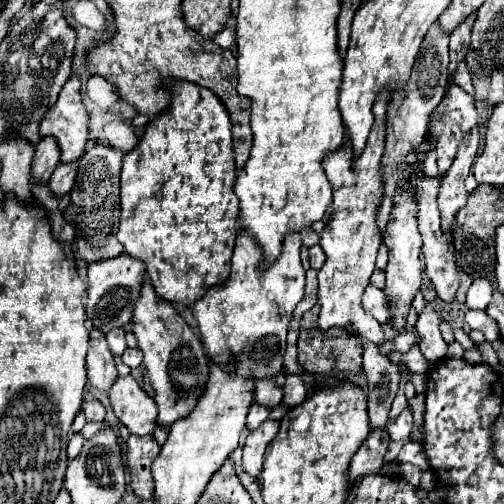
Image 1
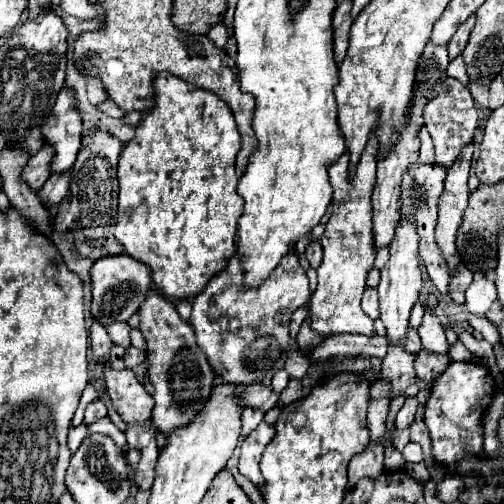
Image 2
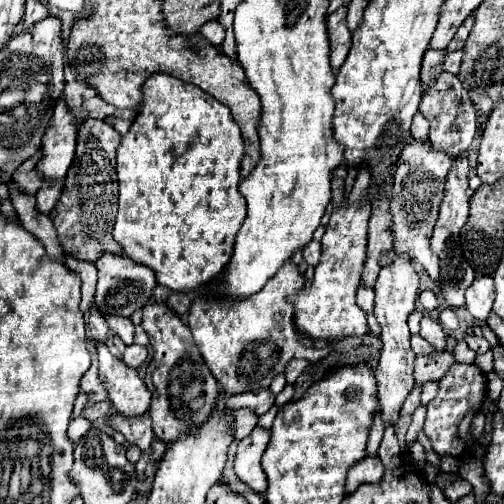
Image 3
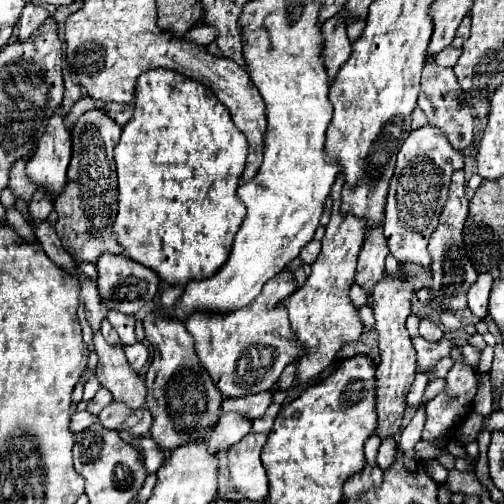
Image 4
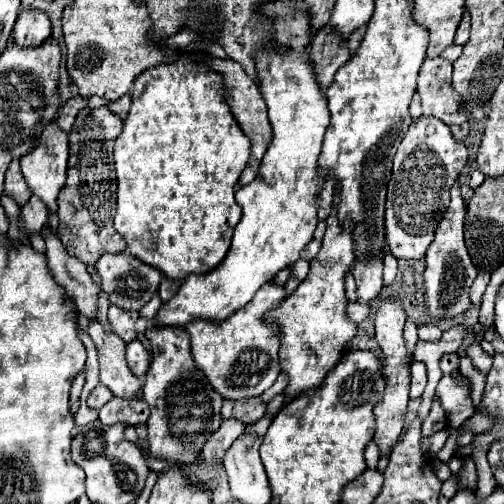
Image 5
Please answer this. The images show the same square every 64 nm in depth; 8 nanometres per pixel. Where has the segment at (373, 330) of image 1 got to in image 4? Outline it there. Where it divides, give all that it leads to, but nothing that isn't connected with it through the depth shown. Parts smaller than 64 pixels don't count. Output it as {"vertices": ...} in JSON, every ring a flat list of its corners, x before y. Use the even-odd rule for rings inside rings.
{"vertices":[[338,174,334,186,332,186,332,216,326,226,326,234,322,240,322,250,318,260,312,264,312,274,308,276,306,284,298,288,288,300,284,300,284,308,288,310,288,320,292,326,292,332,300,346,304,348,304,354,294,360,296,366,296,384,312,382,320,376,322,370,326,370,338,350,360,338,364,326,356,314,356,306,348,298,350,284,354,282,356,272,356,260,358,252,364,242,364,220,346,214,340,214,340,190,342,190,344,176]]}

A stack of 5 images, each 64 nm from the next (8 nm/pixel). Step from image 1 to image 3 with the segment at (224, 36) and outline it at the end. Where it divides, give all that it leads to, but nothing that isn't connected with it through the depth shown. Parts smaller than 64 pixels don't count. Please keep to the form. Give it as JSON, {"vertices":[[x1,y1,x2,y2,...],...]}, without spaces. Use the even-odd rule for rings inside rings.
{"vertices":[[212,20,212,22,206,22,202,28,200,28,200,32,198,32,202,38,206,38,210,44,214,44,214,46,220,46,222,44,222,40,224,40,224,28,220,28,220,24,216,22,216,20]]}

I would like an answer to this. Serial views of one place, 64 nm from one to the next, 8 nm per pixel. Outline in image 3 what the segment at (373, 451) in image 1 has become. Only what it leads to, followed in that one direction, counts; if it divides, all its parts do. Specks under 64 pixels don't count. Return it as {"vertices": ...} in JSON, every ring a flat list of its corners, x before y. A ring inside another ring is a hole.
{"vertices":[[366,456,360,464,356,464,350,472,348,472,348,480,346,480,346,492,352,494,360,484,378,484,382,480,384,468,382,462,378,460,378,456]]}

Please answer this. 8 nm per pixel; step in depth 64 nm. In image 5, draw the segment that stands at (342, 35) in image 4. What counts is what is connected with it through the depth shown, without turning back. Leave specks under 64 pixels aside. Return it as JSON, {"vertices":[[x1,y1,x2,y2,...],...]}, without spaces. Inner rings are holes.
{"vertices":[[330,26,320,28,310,44,310,64,314,68,314,76,322,92,328,90,336,70,344,66,348,60,350,60,348,46,332,32]]}

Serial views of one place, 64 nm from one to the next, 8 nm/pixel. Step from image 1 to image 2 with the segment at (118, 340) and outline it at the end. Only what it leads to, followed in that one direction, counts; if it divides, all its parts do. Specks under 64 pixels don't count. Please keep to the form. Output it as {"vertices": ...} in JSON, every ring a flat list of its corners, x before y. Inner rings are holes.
{"vertices":[[116,322,108,326,108,334,114,344,120,344,124,348,130,348,130,326,128,322]]}

